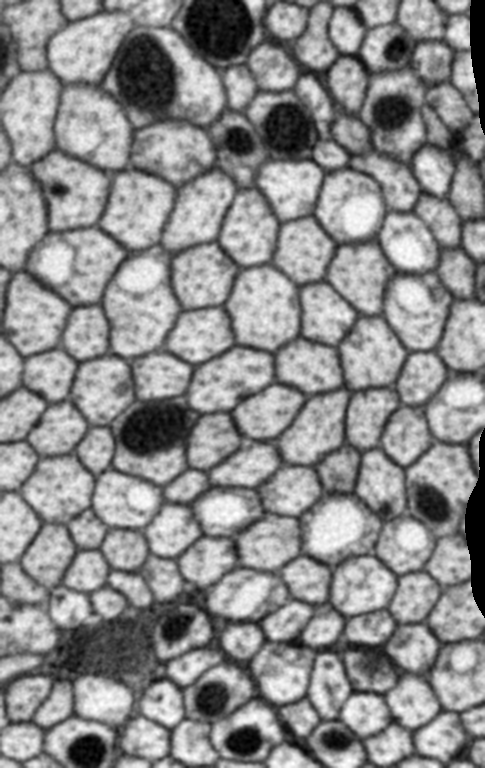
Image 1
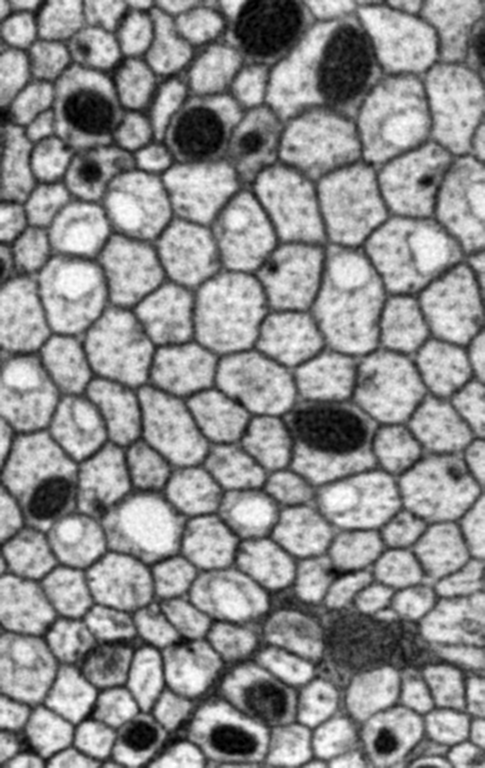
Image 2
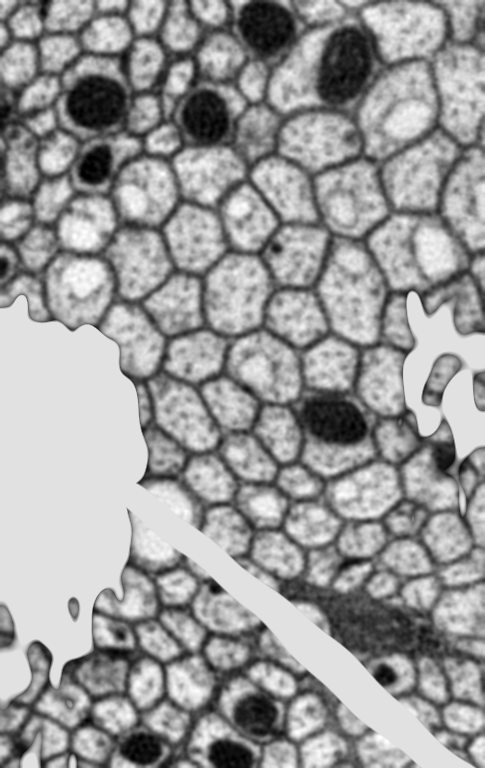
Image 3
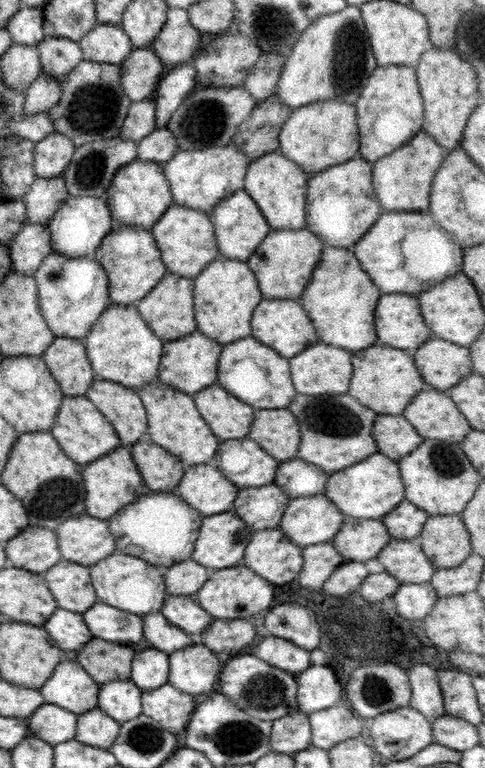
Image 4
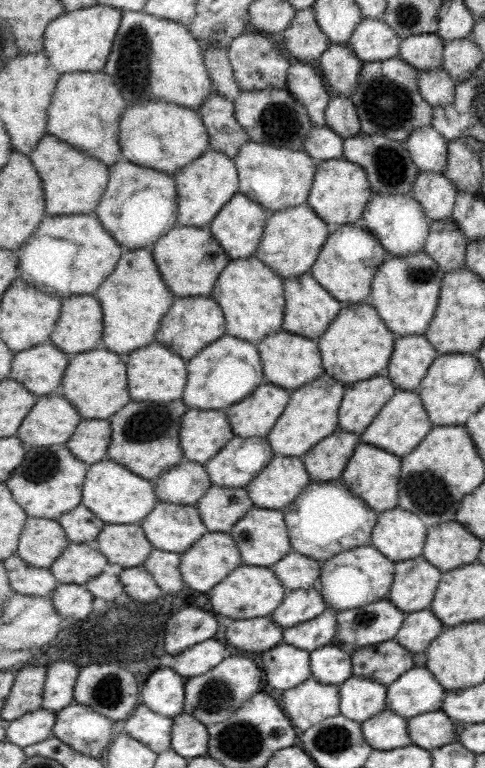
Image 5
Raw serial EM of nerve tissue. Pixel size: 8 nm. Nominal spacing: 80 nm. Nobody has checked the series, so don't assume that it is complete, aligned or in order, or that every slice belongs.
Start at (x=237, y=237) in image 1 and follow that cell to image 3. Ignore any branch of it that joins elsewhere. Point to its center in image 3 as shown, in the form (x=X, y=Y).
(x=249, y=221)

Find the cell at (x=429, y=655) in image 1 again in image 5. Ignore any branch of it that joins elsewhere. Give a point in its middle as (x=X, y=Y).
(x=420, y=629)

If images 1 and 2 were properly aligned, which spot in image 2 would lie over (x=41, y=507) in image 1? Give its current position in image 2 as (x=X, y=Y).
(x=457, y=507)

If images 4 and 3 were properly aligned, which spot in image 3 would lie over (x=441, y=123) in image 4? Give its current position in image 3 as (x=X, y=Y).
(x=461, y=115)

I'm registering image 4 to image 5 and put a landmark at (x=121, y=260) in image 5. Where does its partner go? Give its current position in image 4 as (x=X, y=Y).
(x=356, y=258)

